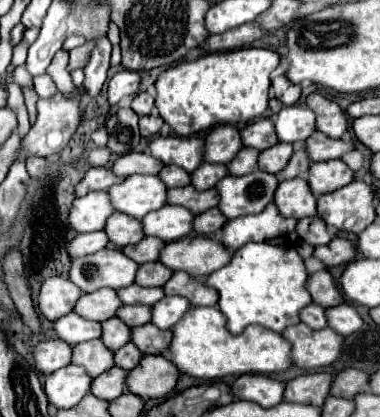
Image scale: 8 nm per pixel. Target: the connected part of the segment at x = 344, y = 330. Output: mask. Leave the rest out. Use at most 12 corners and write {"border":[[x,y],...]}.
{"border":[[352,304],[326,308],[328,326],[350,336],[364,326]]}

